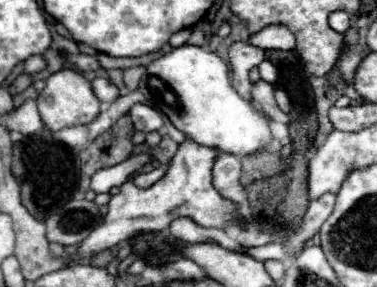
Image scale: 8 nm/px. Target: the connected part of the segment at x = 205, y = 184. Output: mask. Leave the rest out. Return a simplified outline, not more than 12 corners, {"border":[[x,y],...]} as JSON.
{"border":[[180,143],[148,189],[131,180],[76,247],[88,259],[176,217],[246,229],[234,201],[212,185],[220,153]]}

